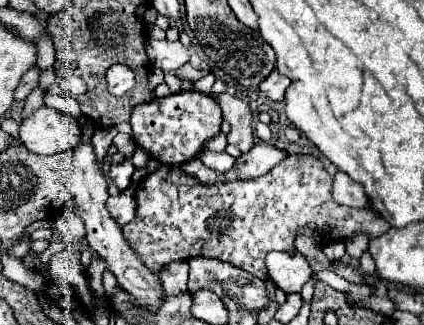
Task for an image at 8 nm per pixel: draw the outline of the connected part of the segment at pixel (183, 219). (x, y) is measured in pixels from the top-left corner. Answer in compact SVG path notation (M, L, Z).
M309 154L287 156L261 178L219 182L213 186L201 184L193 176L185 174L179 166L163 166L137 186L137 214L129 224L123 226L123 236L151 272L159 272L163 266L175 260L203 256L229 262L265 282L265 256L273 250L295 250L293 240L297 234L309 234L317 244L329 244L333 240L347 240L359 232L367 232L371 238L375 238L389 230L389 222L375 216L373 210L337 204L331 196L331 186L333 178L327 174L321 162Z

